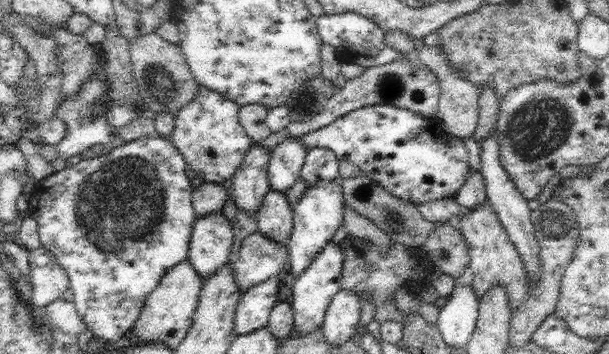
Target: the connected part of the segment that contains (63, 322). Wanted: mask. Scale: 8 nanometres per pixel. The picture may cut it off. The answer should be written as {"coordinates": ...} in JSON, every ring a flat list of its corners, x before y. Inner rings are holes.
{"coordinates":[[63,297,54,300,47,306,36,307,31,304,30,308,33,322,39,325,47,318,53,326,61,328,61,332,67,332,67,334,73,334,73,336,77,337,88,330,85,321,83,321,83,318,77,312,75,303,65,300]]}

